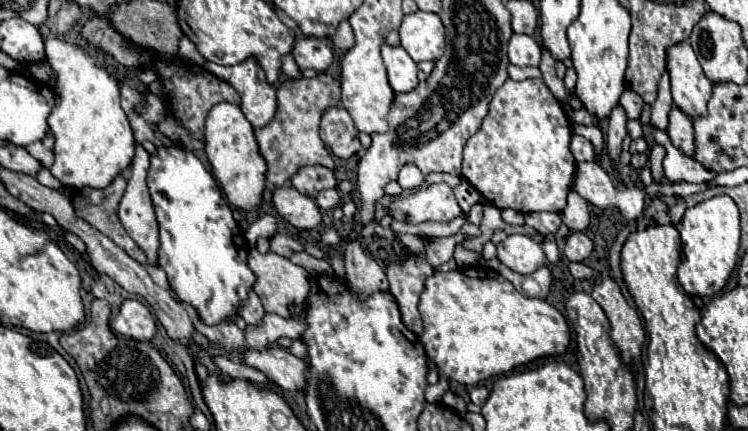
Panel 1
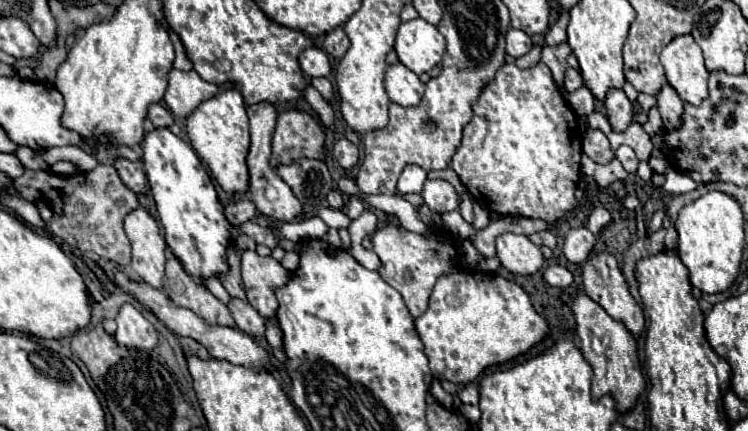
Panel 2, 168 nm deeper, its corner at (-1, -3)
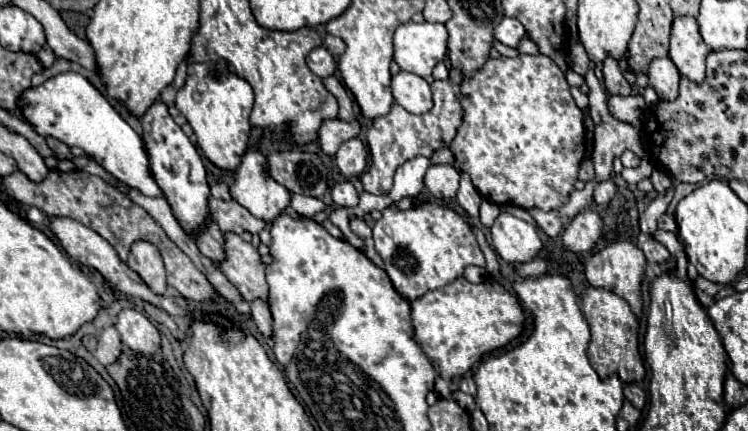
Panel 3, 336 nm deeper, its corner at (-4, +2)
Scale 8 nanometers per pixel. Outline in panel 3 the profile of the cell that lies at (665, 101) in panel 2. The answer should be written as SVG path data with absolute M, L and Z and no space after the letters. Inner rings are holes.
M669 56L657 58L657 60L651 62L649 80L651 80L651 88L657 92L657 96L661 100L673 102L679 96L681 74L679 74L679 70L675 68L675 64L671 62Z

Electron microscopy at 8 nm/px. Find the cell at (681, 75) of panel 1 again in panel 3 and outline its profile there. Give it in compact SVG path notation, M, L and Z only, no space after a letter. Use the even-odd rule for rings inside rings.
M689 16L675 18L673 30L671 30L669 58L677 66L679 74L685 78L691 78L691 82L703 82L707 54L709 54L709 48L701 40L697 20Z

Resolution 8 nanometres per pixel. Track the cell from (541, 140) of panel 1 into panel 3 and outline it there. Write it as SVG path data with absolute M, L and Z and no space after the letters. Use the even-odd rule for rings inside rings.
M537 54L537 56L519 56L519 58L505 58L499 56L497 60L487 60L483 70L479 70L471 80L465 80L461 84L461 106L463 106L463 124L457 130L457 136L453 138L449 150L453 152L455 160L459 162L459 168L471 176L473 186L479 190L479 194L497 204L497 206L519 206L525 210L539 208L539 210L559 210L559 206L565 206L569 202L569 194L575 190L575 180L579 172L579 162L583 160L585 154L585 126L583 126L583 112L581 108L573 102L569 94L569 84L565 80L565 74L561 68L547 56Z

